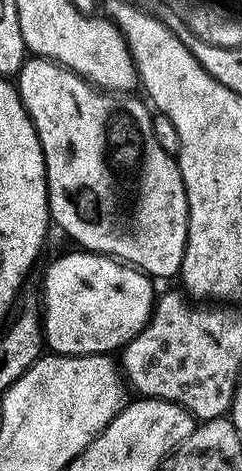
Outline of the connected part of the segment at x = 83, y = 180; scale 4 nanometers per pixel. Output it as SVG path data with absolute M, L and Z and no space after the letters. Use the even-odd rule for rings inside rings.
M28 58L22 63L22 69L16 74L16 87L18 90L18 96L22 99L22 105L29 116L32 126L36 130L36 134L40 138L40 146L42 147L42 153L44 154L44 162L46 163L46 189L48 190L48 206L50 207L51 221L59 228L66 236L71 236L75 240L79 249L87 252L93 252L99 256L113 256L116 260L121 260L135 268L139 272L146 273L151 278L159 278L158 276L174 276L177 277L182 270L182 259L184 258L184 250L186 249L186 235L188 234L188 202L186 201L186 191L184 190L184 182L182 181L182 175L178 169L177 159L173 155L164 152L163 146L157 142L157 139L153 134L153 122L152 112L149 107L141 99L140 101L134 97L134 94L123 94L121 92L107 92L103 89L94 87L93 84L89 84L87 80L83 80L82 77L76 75L72 69L66 68L63 64L57 64L55 60L44 60L41 58Z

